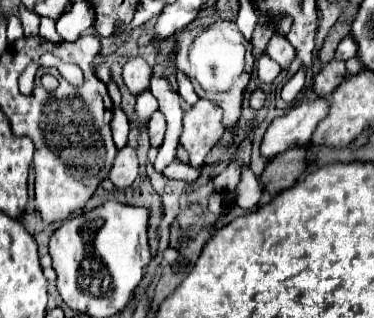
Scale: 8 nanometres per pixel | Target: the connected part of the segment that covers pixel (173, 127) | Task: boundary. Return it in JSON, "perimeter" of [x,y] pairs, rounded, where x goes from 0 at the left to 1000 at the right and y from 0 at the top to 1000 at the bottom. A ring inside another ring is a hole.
{"perimeter":[[[406,242],[401,252],[401,286],[422,311],[428,349],[439,355],[444,387],[449,387],[439,443],[460,443],[476,462],[476,437],[481,437],[481,418],[487,418],[487,362],[492,362],[492,349],[481,336],[481,299],[465,292],[449,274],[444,245]]]}

